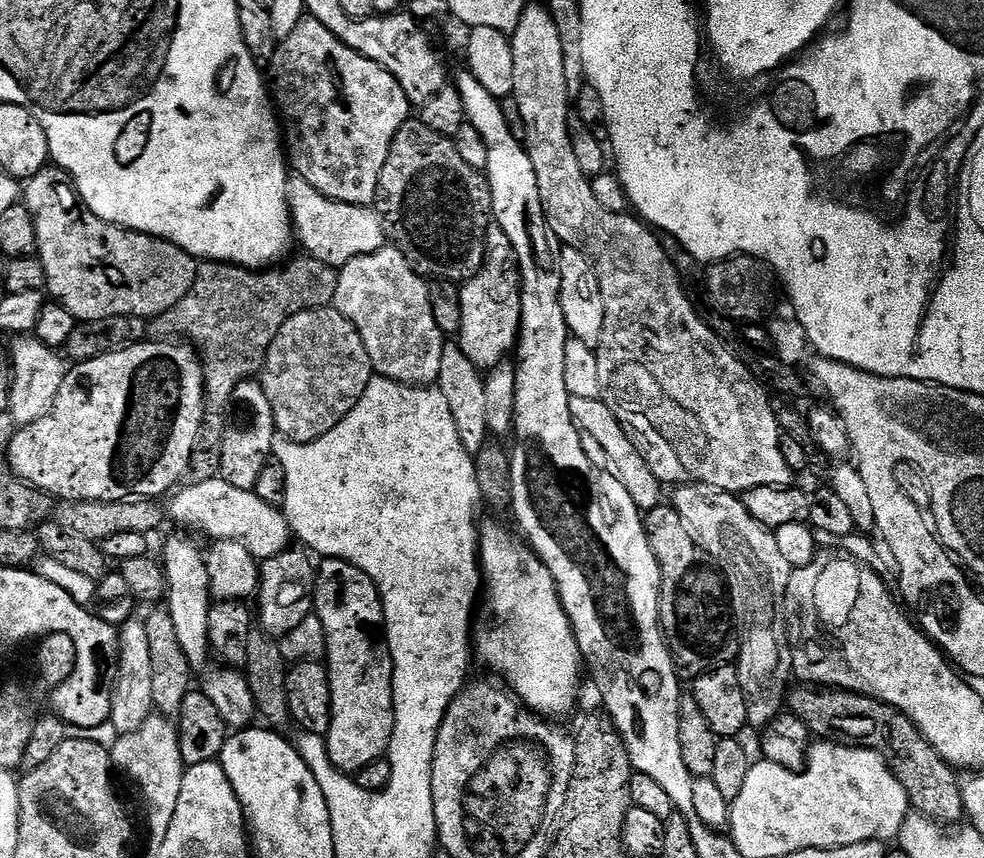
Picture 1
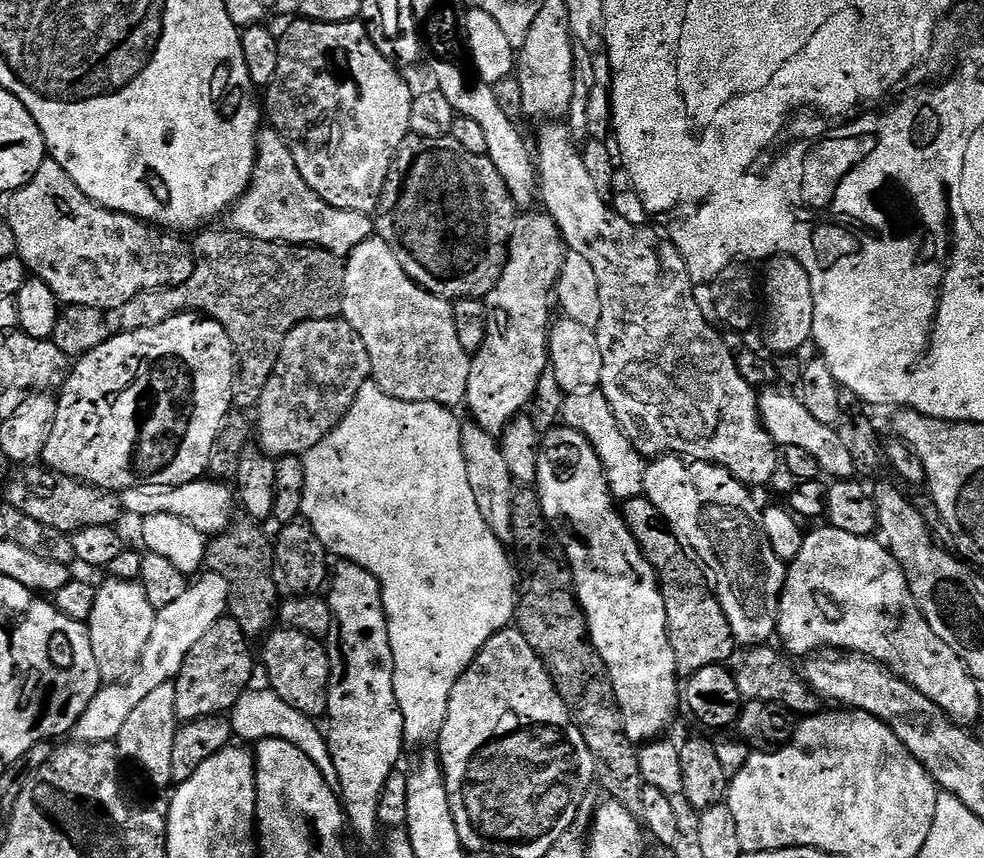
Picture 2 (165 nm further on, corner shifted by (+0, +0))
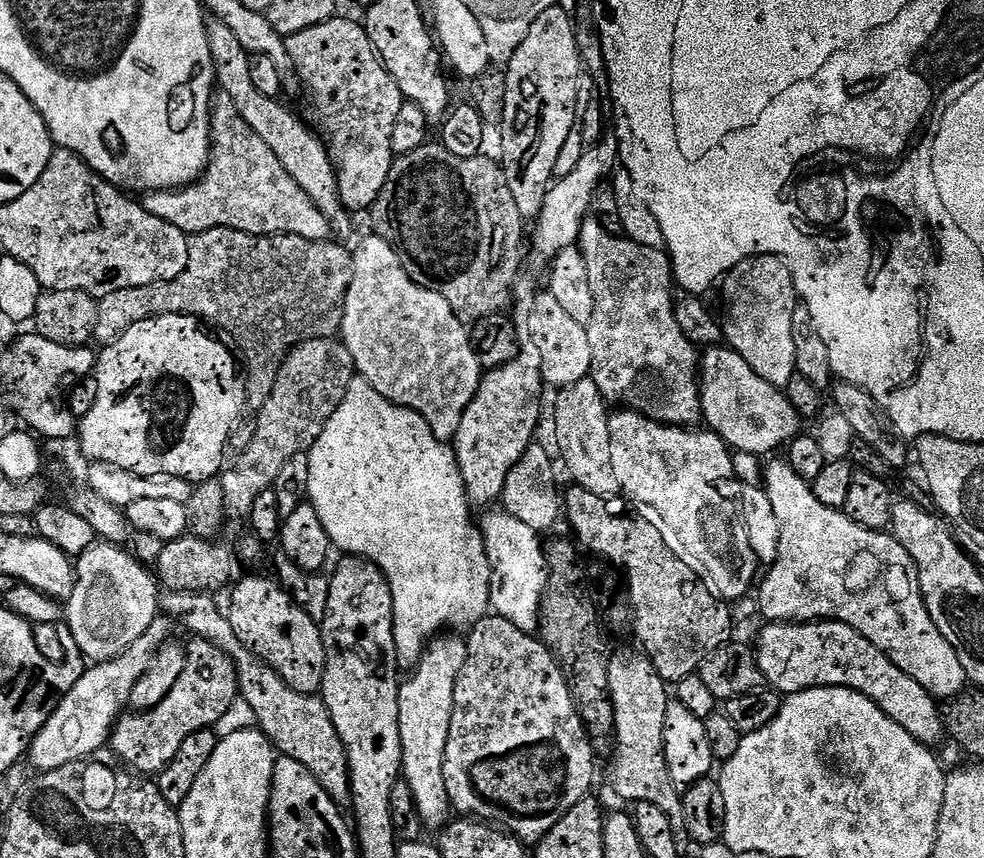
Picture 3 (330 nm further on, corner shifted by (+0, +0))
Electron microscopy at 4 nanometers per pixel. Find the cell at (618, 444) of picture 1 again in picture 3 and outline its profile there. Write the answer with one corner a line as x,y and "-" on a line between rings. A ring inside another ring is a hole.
589,378
563,389
556,400
556,444
560,447
560,456
568,467
568,472
579,487
593,489
592,480
601,480
611,488
621,489
621,475
616,471
614,441
608,425
609,405
602,390

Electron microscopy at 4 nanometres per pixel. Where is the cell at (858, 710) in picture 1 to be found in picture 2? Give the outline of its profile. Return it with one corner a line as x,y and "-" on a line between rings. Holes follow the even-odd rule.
744,646
733,651
730,661
730,671
734,680
734,686
738,686
738,694
741,701
761,700
767,704
780,704
787,712
803,718
811,716
822,708
822,701
803,675
796,672
783,660
785,657
772,649
772,646

